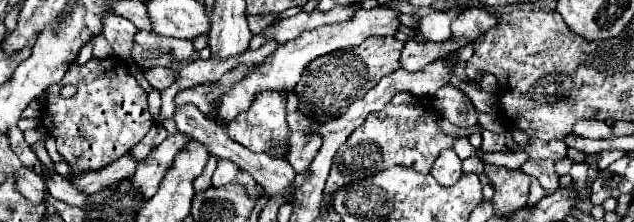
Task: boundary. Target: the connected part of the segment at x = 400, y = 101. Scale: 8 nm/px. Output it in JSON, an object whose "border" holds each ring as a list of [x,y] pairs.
{"border":[[[409,93],[395,95],[381,111],[369,113],[363,125],[359,125],[347,139],[347,143],[337,151],[325,191],[333,195],[337,187],[345,187],[355,179],[375,175],[393,165],[409,167],[419,173],[429,173],[431,163],[437,159],[439,151],[451,149],[457,137],[443,135],[439,131],[439,113],[433,107],[423,107],[421,101]]]}

